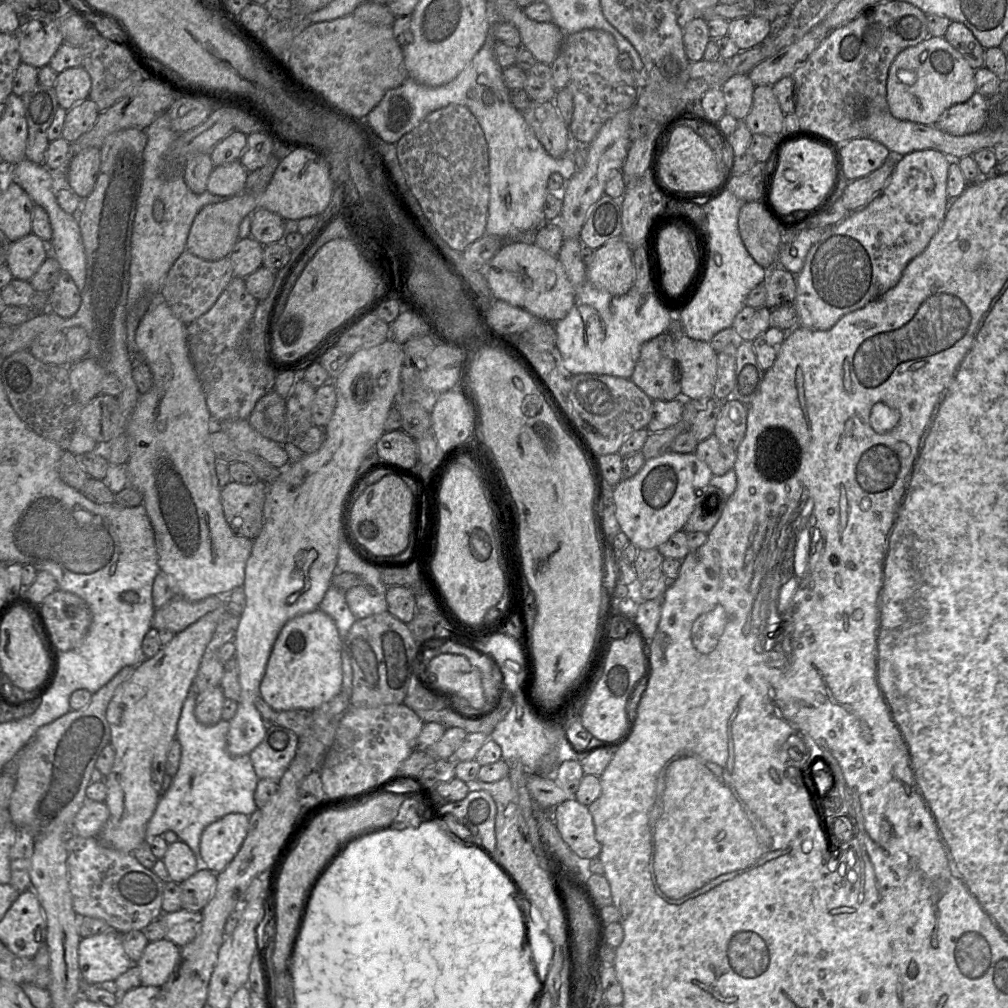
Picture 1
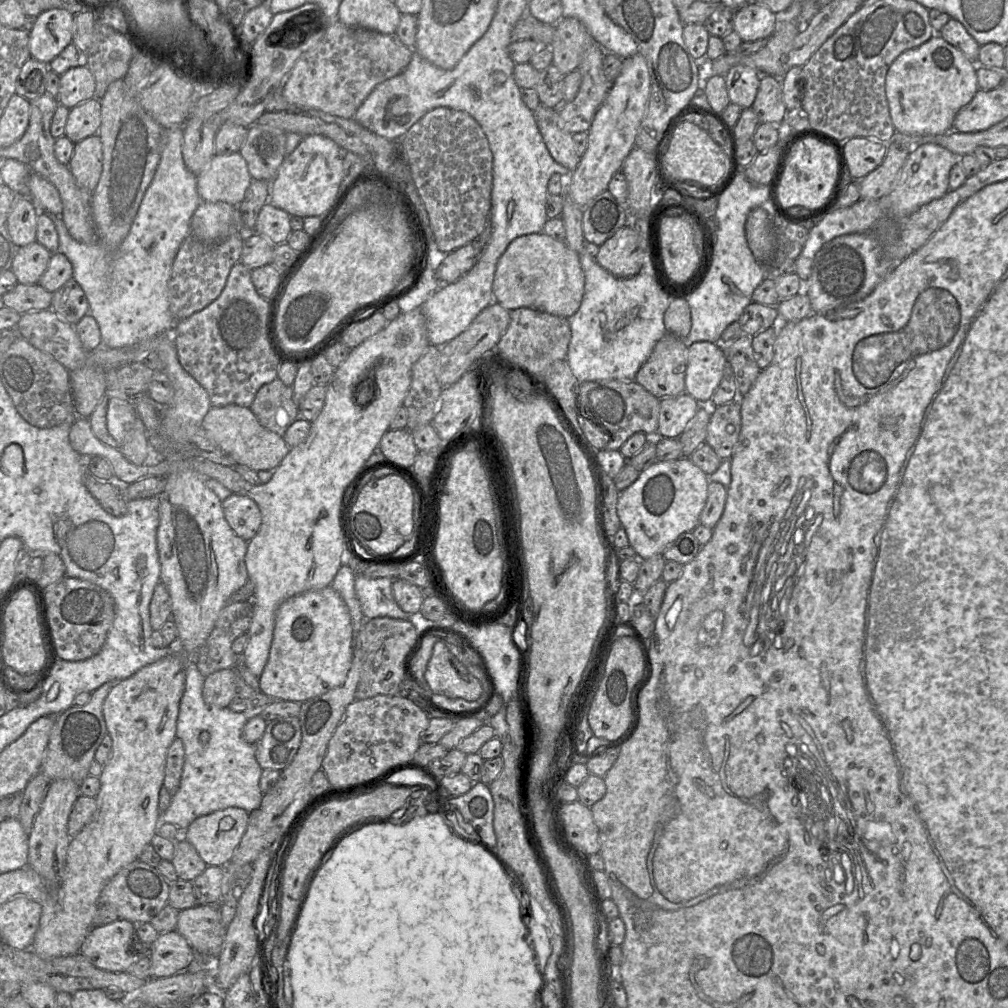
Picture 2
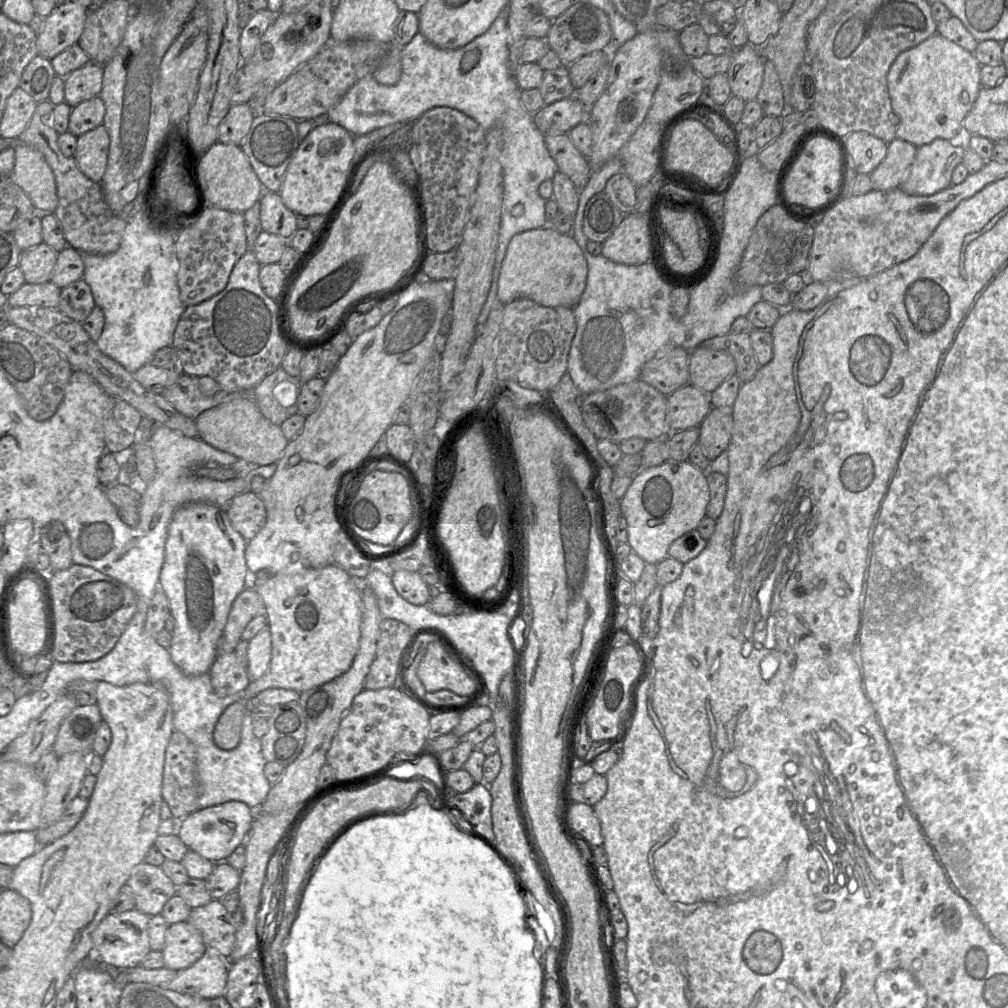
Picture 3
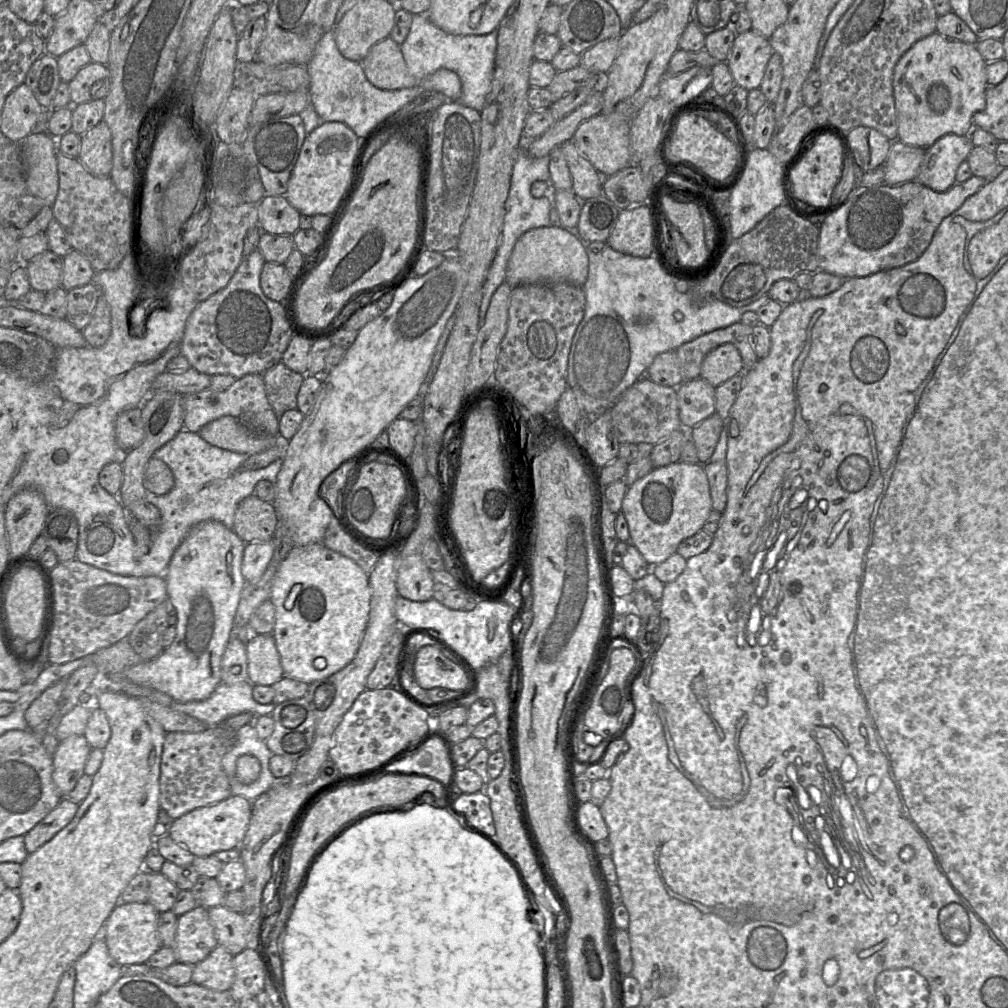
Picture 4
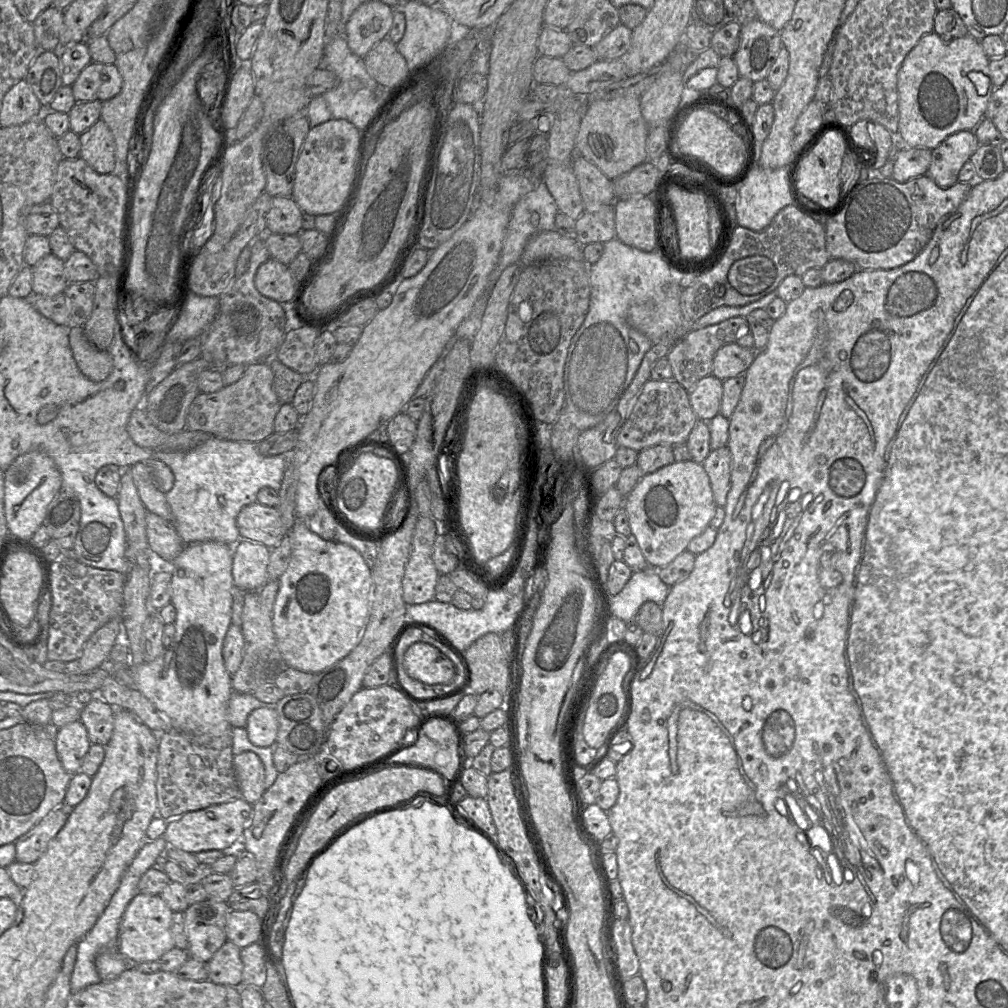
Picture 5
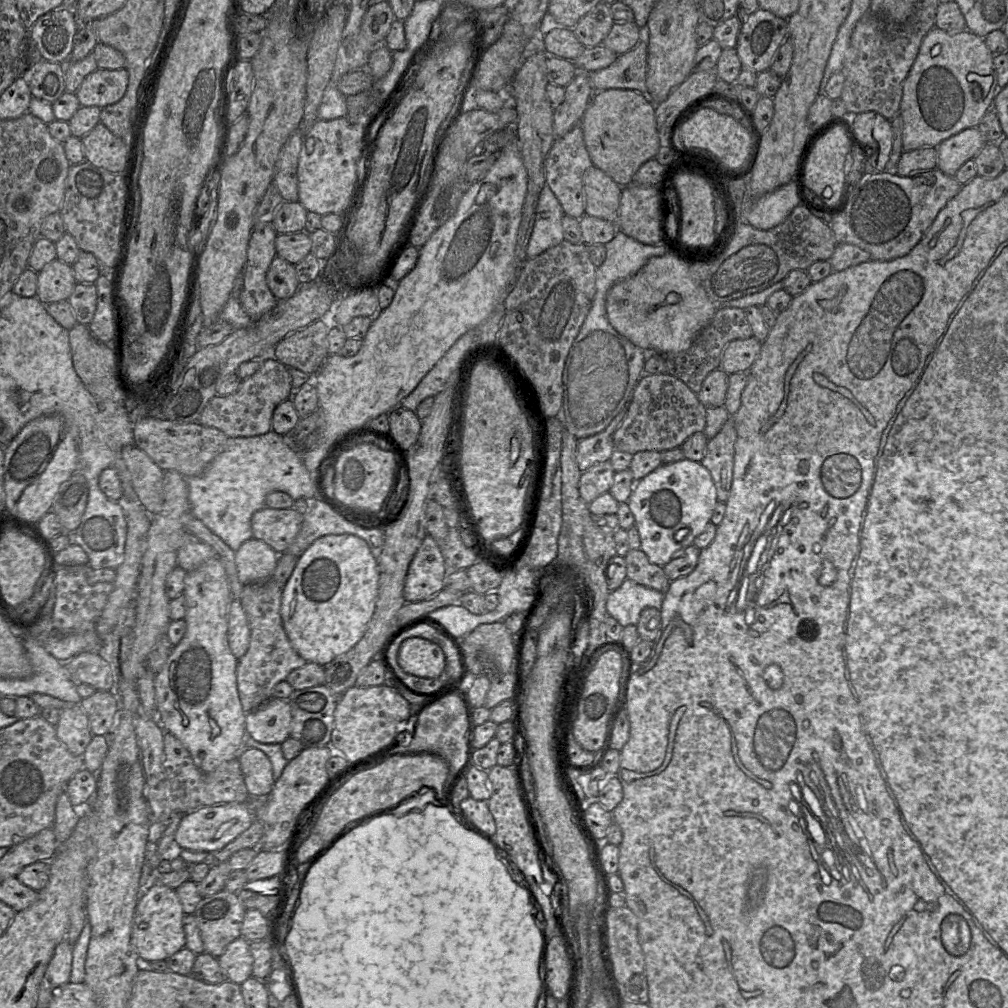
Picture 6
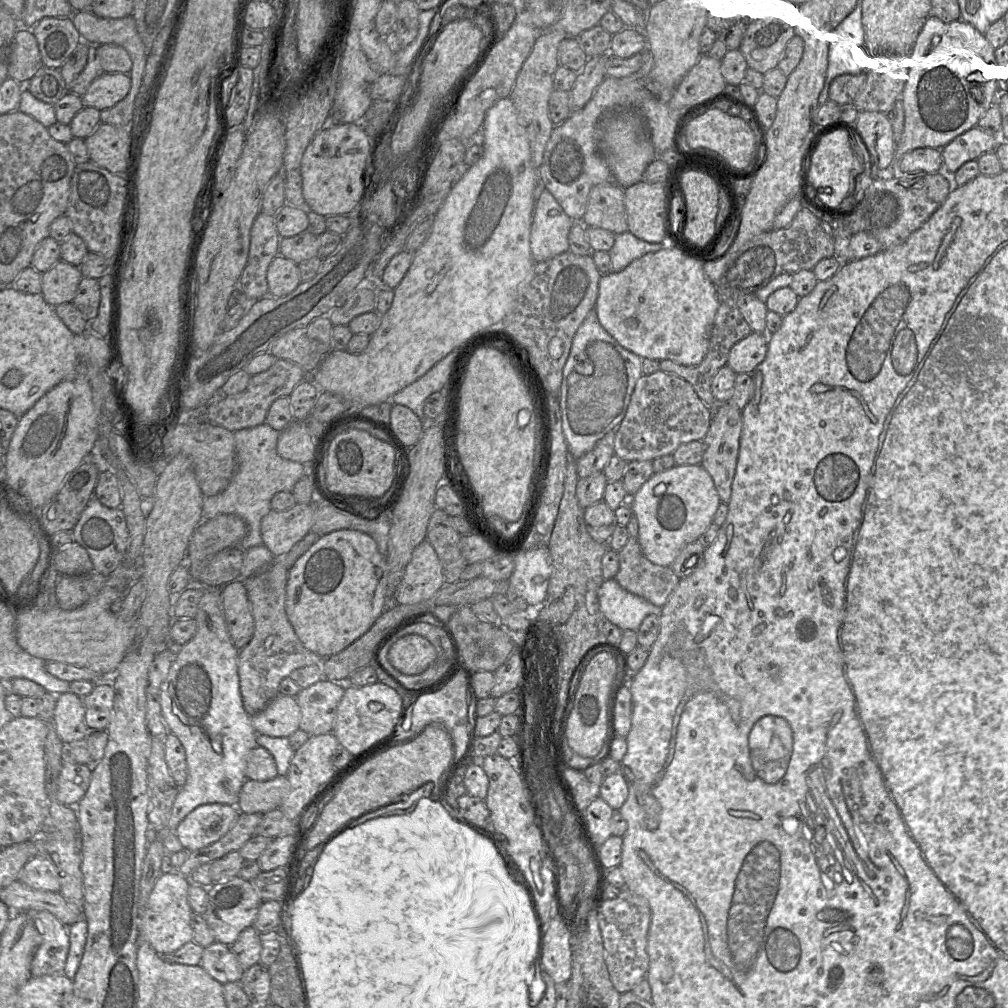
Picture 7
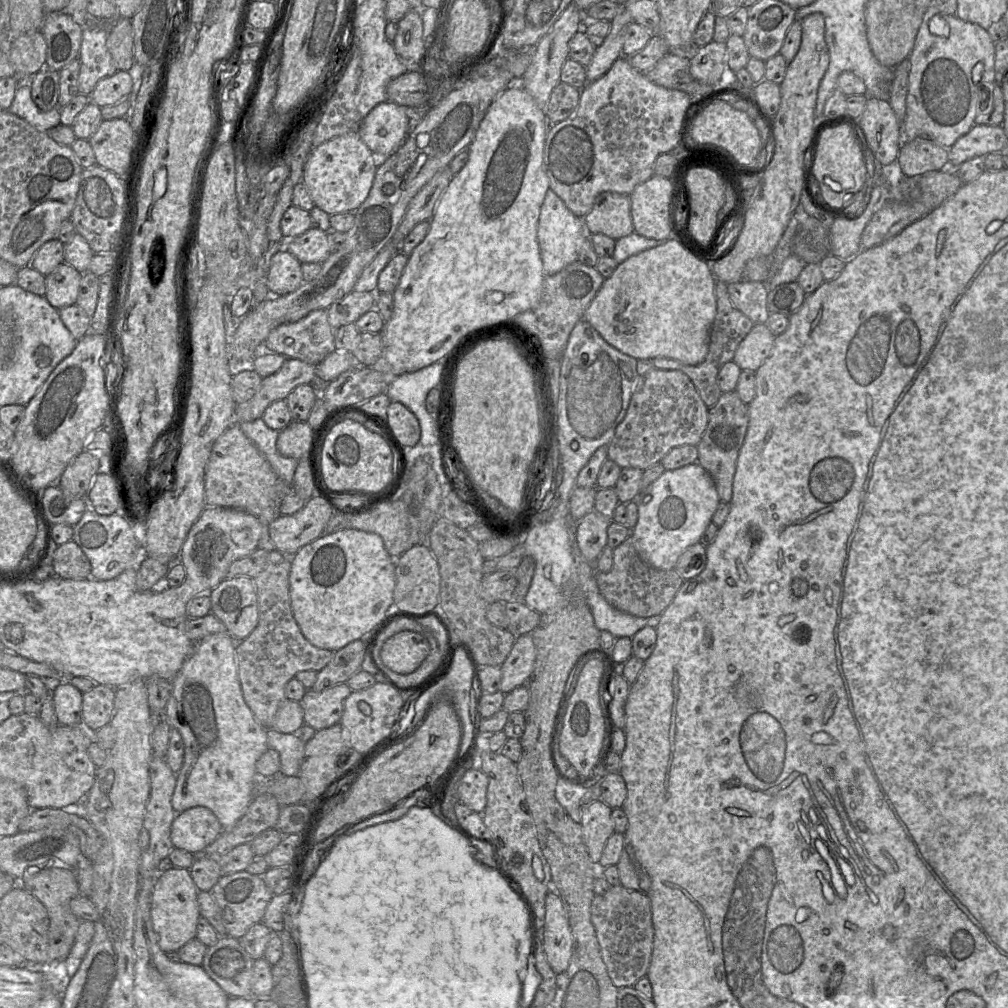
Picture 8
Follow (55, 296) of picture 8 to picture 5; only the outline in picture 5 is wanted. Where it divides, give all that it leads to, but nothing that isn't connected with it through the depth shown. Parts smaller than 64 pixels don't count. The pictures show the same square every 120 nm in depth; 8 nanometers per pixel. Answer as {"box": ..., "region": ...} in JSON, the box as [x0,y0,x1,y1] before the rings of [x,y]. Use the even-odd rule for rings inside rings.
{"box":[32,252,68,297],"region":[[[51,252],[32,267],[32,295],[53,297],[63,294],[68,285],[64,261]]]}

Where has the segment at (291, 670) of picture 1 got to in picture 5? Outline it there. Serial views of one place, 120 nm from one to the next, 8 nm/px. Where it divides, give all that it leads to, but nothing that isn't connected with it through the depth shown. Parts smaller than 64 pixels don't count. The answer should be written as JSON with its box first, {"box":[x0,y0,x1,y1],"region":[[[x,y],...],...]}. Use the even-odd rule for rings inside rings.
{"box":[273,518,372,674],"region":[[[304,518],[296,519],[293,528],[289,531],[289,540],[291,542],[291,559],[286,571],[279,578],[279,590],[273,607],[273,629],[277,638],[278,648],[287,666],[304,672],[318,674],[346,657],[358,645],[370,612],[372,569],[355,548],[344,543],[321,538],[310,530]]]}

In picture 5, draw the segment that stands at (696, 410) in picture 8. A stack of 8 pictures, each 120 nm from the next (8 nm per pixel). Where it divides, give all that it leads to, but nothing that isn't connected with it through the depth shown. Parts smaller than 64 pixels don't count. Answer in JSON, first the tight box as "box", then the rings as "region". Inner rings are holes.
{"box":[617,379,700,452],"region":[[[649,379],[643,386],[629,418],[617,435],[617,444],[638,452],[658,445],[685,443],[690,432],[700,420],[692,409],[689,392],[676,380]]]}

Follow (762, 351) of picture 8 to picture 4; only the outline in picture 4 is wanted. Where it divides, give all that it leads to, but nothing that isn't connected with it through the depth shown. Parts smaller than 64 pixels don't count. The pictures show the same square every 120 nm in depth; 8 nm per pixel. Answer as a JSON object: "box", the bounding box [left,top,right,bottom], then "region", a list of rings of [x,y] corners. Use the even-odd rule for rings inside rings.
{"box":[700,343,743,388],"region":[[[724,343],[705,356],[700,377],[716,388],[736,375],[743,375],[743,371],[739,350],[732,343]]]}

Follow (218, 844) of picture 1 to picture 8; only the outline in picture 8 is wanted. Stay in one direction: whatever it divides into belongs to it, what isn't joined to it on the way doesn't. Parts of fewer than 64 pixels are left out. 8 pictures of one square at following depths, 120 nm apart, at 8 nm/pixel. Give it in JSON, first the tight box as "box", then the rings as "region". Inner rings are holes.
{"box":[171,806,222,854],"region":[[[196,806],[176,813],[171,827],[171,841],[175,848],[191,854],[204,854],[222,831],[221,823],[210,809]]]}

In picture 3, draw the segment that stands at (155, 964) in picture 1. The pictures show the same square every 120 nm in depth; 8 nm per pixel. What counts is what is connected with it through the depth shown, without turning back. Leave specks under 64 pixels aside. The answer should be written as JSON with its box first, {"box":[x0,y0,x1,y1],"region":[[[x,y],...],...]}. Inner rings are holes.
{"box":[162,920,208,971],"region":[[[188,920],[169,925],[162,951],[164,967],[179,971],[191,966],[208,950],[202,935]]]}

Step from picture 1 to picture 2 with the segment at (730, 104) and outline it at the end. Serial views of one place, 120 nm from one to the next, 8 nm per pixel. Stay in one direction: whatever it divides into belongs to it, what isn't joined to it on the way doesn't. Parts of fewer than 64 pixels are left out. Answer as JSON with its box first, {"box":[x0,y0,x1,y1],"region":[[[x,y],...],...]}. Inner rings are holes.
{"box":[725,65,761,109],"region":[[[737,65],[725,75],[730,102],[742,109],[751,108],[760,85],[761,74],[756,69]]]}

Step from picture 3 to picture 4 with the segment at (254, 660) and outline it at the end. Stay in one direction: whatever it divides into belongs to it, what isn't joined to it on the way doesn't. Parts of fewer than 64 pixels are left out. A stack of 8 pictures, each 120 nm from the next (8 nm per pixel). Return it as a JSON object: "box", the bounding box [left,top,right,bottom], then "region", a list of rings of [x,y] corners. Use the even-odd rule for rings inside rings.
{"box":[246,634,283,686],"region":[[[272,634],[253,635],[246,644],[246,653],[252,685],[272,686],[283,678],[281,657]]]}

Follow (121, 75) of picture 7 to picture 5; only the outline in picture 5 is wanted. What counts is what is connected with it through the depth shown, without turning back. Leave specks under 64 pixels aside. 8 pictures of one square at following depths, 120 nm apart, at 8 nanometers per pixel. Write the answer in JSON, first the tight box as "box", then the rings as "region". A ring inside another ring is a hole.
{"box":[72,62,123,102],"region":[[[91,62],[73,83],[72,91],[76,102],[107,101],[118,95],[123,78],[115,64]]]}

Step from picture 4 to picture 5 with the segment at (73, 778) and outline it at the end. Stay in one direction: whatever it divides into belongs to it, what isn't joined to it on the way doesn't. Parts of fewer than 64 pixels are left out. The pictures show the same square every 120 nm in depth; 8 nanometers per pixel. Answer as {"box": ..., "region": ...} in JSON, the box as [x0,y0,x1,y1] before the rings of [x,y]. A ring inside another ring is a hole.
{"box":[55,720,91,775],"region":[[[81,720],[59,728],[55,740],[58,758],[71,775],[79,772],[83,759],[91,746],[87,729]]]}

